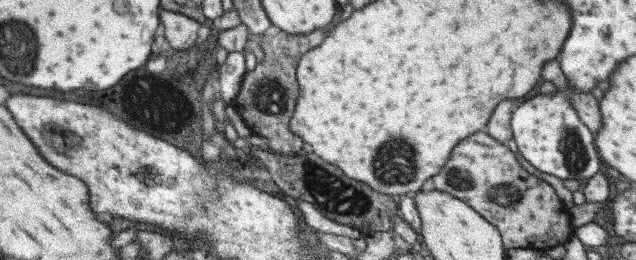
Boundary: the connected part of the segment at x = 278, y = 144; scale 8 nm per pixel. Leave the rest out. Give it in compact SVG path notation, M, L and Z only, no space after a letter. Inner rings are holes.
M280 30L259 35L258 44L263 50L263 58L256 63L253 71L242 72L237 95L232 105L242 117L246 127L257 135L267 139L267 146L275 153L296 154L303 147L303 141L288 126L295 100L299 95L296 83L296 65L306 52L317 47L325 38L321 30L309 34L287 34Z

